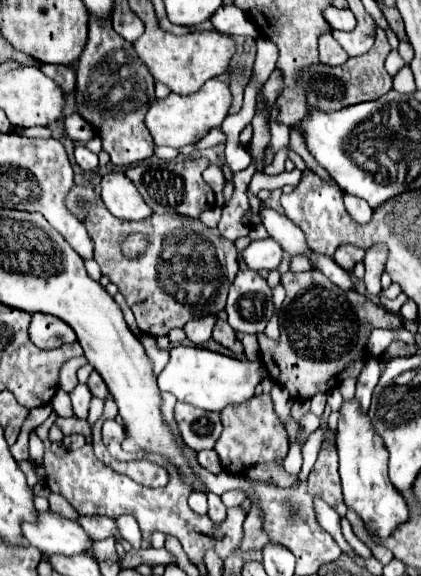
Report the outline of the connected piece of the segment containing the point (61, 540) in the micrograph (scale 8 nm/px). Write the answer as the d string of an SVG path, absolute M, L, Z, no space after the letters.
M52 510L38 512L36 522L24 522L22 534L30 546L36 546L42 554L74 556L84 554L92 546L90 536L80 524L66 520Z

